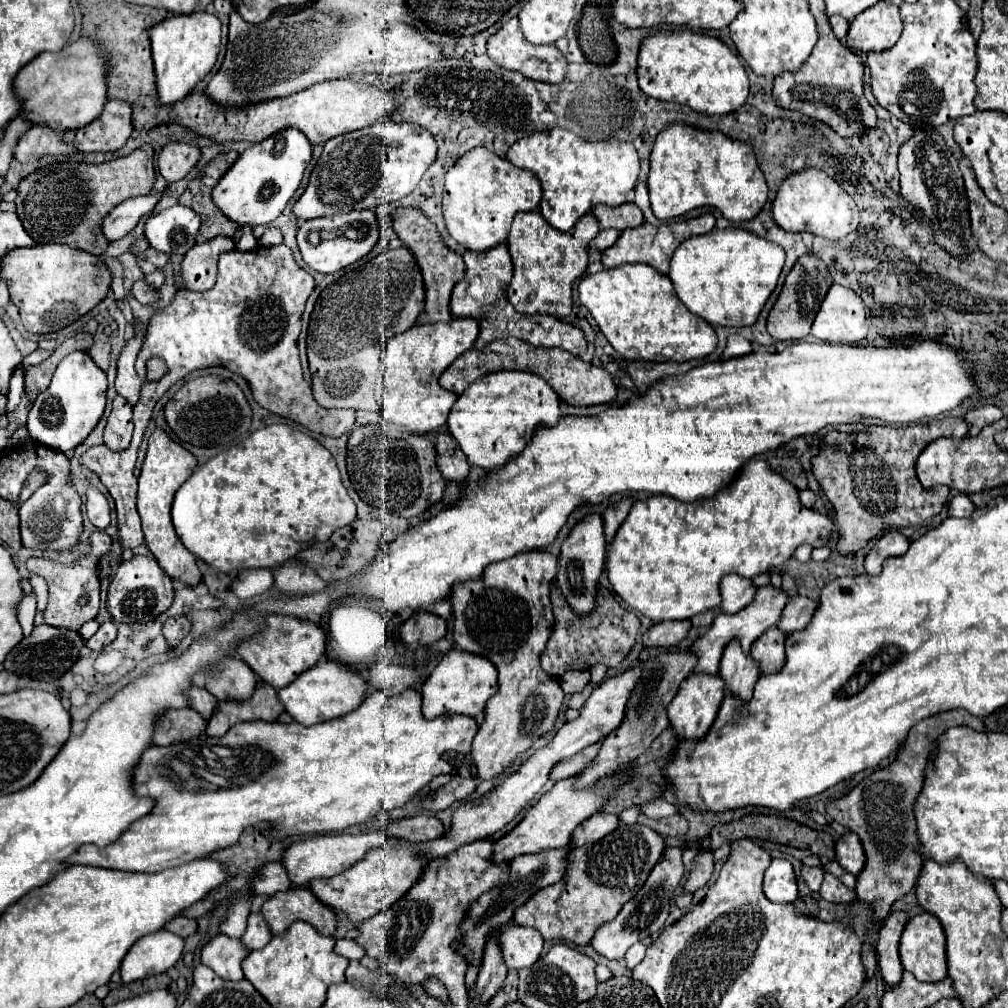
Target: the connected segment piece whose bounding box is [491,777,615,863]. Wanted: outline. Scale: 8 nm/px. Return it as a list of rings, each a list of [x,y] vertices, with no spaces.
[[[573,777],[557,781],[557,785],[547,791],[535,805],[527,809],[523,819],[515,829],[511,829],[505,837],[497,839],[493,843],[493,855],[491,861],[493,863],[509,863],[513,861],[517,855],[525,855],[525,853],[539,853],[545,849],[559,849],[565,847],[571,841],[573,829],[585,819],[591,817],[593,813],[597,813],[603,803],[615,793],[615,783],[611,783],[609,779],[601,781],[601,785],[595,787],[587,787],[583,791],[575,791],[573,789]]]

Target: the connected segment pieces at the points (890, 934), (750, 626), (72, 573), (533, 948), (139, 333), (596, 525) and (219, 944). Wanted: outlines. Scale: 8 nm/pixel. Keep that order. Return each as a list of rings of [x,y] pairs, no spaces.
[[[893,911],[887,921],[883,923],[877,939],[877,957],[879,957],[879,969],[883,975],[883,981],[891,987],[895,987],[901,981],[901,961],[899,961],[899,937],[907,923],[907,911]]]
[[[767,585],[767,587],[759,587],[757,589],[757,595],[753,599],[751,605],[747,605],[743,611],[739,613],[733,613],[733,615],[727,615],[727,613],[719,613],[713,621],[713,625],[709,627],[709,631],[695,641],[695,645],[689,649],[697,655],[699,663],[697,667],[693,669],[693,673],[717,673],[719,671],[719,661],[721,661],[721,655],[723,655],[723,649],[725,645],[733,639],[733,637],[739,637],[741,639],[741,647],[745,653],[749,653],[749,647],[751,643],[761,637],[761,633],[765,633],[771,625],[777,625],[785,605],[789,601],[789,595],[783,591],[783,589],[775,589],[773,585]]]
[[[97,531],[89,539],[91,553],[77,565],[57,565],[47,559],[29,559],[27,569],[33,575],[41,575],[49,585],[49,605],[45,609],[45,623],[51,627],[65,627],[79,631],[83,623],[91,621],[99,613],[99,579],[97,579],[97,559],[111,549],[111,537]]]
[[[509,925],[501,933],[501,951],[509,969],[523,969],[533,965],[543,951],[543,937],[533,927]]]
[[[133,319],[133,339],[129,339],[119,355],[119,361],[117,361],[117,379],[115,379],[115,389],[121,397],[125,397],[129,403],[131,401],[137,401],[139,397],[139,391],[141,391],[141,379],[137,377],[135,373],[135,357],[145,341],[145,333],[147,333],[147,327],[137,323]]]
[[[597,513],[587,515],[583,521],[575,523],[575,527],[569,531],[567,539],[561,545],[557,583],[575,613],[587,615],[595,609],[595,591],[597,591],[597,581],[603,573],[605,549],[607,549],[607,541],[603,531],[603,519]]]
[[[223,933],[215,935],[209,943],[201,949],[201,963],[211,967],[219,977],[239,981],[243,979],[241,961],[247,957],[241,939],[227,937]]]

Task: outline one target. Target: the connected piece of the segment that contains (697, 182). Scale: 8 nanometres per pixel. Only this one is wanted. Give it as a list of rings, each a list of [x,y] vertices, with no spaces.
[[[683,121],[669,123],[657,135],[647,187],[653,213],[661,221],[703,205],[717,207],[729,221],[747,221],[767,203],[767,183],[749,143],[731,139],[721,131],[697,129]]]

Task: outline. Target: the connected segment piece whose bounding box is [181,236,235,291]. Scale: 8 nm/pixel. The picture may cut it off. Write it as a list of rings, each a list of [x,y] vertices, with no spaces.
[[[217,236],[209,243],[191,247],[181,265],[181,277],[185,281],[185,287],[191,291],[211,289],[217,277],[219,255],[234,248],[235,242],[226,236]]]

